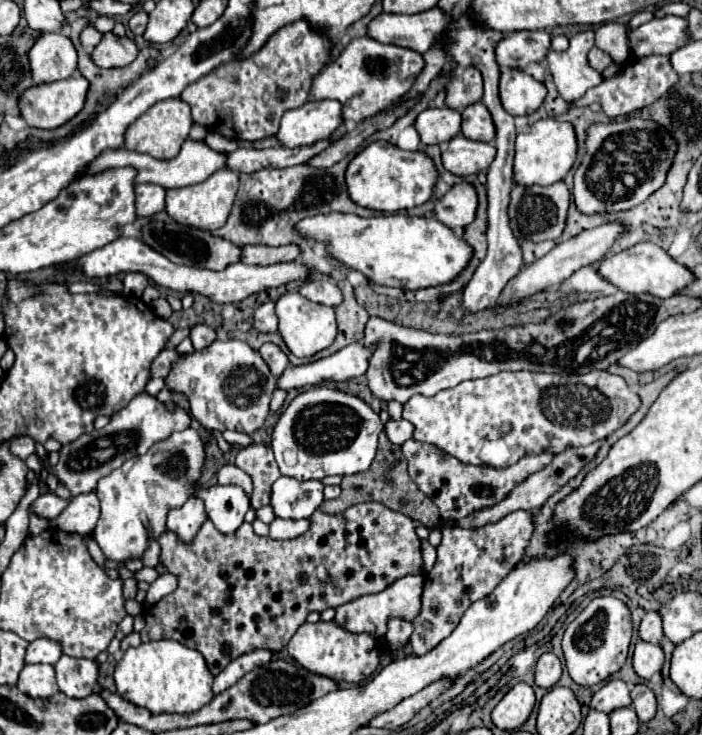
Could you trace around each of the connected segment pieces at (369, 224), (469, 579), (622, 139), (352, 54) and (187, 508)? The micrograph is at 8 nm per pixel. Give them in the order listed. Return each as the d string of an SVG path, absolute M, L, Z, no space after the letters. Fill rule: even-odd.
M344 213L316 215L302 219L298 233L326 241L332 257L360 273L364 273L376 285L400 287L408 291L428 289L452 283L470 263L474 249L462 237L438 219L426 219L416 215L380 215L380 217L358 217Z
M514 511L500 519L498 523L480 527L480 529L460 529L446 527L442 529L442 543L438 545L438 559L430 573L424 579L422 611L412 621L414 633L410 637L416 655L424 655L444 637L448 637L464 611L478 599L490 595L490 591L514 569L522 559L524 549L532 535L532 515L526 511ZM430 623L430 629L424 627Z
M628 117L608 125L596 123L588 129L586 153L574 173L574 203L586 213L624 211L640 205L650 193L664 185L666 171L676 151L674 139L654 121Z
M370 37L352 39L342 55L314 77L312 95L316 99L340 101L344 105L344 119L358 123L366 117L376 115L378 111L384 111L388 105L404 97L404 93L412 89L424 65L424 57L418 51L378 43Z
M190 497L184 507L172 509L168 513L168 529L178 533L184 541L190 541L200 525L206 521L206 511L204 511L204 501L198 497Z

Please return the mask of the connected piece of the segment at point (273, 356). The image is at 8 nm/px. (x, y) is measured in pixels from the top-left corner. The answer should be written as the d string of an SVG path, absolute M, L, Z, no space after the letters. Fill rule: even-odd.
M264 343L264 345L258 349L258 353L260 353L262 359L266 361L266 365L270 367L270 371L272 371L274 377L282 375L282 371L290 365L286 353L284 353L278 345L274 345L274 343Z

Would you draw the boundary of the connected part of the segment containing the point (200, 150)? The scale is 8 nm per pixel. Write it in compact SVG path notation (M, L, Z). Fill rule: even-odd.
M188 139L182 145L182 151L174 157L174 159L154 159L146 153L136 153L136 151L128 151L128 149L118 149L118 151L104 151L98 159L94 159L94 163L90 163L86 173L98 173L104 169L112 169L112 167L134 167L138 171L136 183L152 183L152 185L160 185L164 189L174 189L174 187L186 187L186 185L194 185L194 183L202 183L206 181L214 171L222 169L226 165L228 155L214 151L206 145L206 141L192 141Z

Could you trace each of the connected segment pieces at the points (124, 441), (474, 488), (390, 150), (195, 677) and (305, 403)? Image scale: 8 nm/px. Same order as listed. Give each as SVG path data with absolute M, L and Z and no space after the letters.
M140 393L122 411L118 411L104 429L94 429L92 433L84 433L76 441L62 445L60 459L52 467L52 473L72 493L72 497L90 493L104 475L118 469L126 459L144 455L156 441L162 441L172 431L182 431L186 427L190 427L190 415L184 409L166 411L156 397Z
M408 439L402 445L402 453L408 459L408 473L418 485L422 493L426 493L440 509L442 519L460 519L468 513L490 507L498 501L502 501L514 485L518 485L522 479L532 475L534 471L540 471L546 467L554 455L550 451L544 451L542 455L526 455L526 459L520 459L514 463L514 467L502 467L498 471L496 467L478 467L478 465L466 465L452 455L446 455L446 451L438 451L438 447L430 443L418 443L414 439Z
M376 141L364 147L346 169L346 183L350 199L362 207L394 213L424 205L434 195L438 183L438 169L434 161L422 151L402 151L386 141Z
M150 641L140 647L130 647L114 669L116 693L134 705L146 707L152 713L190 713L200 711L214 699L214 675L206 667L200 651L178 641Z
M316 385L296 395L282 409L272 431L272 449L280 473L288 477L324 479L326 475L352 475L370 467L382 429L378 413L360 397Z

